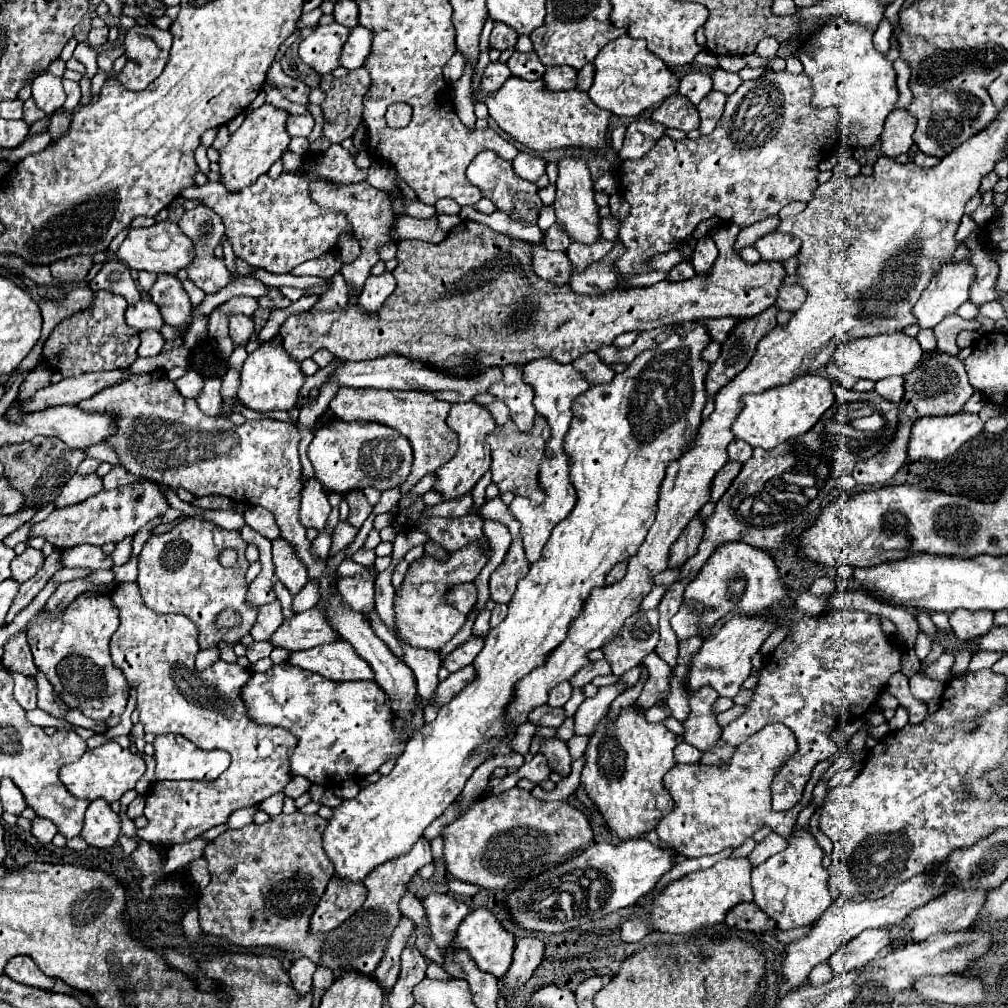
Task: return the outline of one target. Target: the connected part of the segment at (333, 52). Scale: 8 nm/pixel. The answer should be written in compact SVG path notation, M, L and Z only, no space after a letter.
M338 22L316 26L316 30L300 42L300 58L318 74L332 74L340 68L340 54L348 34L350 30Z

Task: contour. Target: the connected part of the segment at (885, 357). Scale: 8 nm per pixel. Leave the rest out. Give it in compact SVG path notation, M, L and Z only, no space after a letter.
M894 332L894 334L880 334L874 338L860 338L846 342L838 348L836 356L832 358L834 364L838 364L844 372L848 372L854 378L868 378L868 380L882 380L888 376L906 376L910 374L916 364L920 362L924 350L920 348L916 338L906 336L904 332Z

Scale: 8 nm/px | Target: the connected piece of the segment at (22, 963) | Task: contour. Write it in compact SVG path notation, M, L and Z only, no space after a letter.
M14 956L6 968L4 974L14 978L16 982L28 984L28 986L40 986L44 990L52 990L54 980L48 978L44 972L40 972L40 968L34 964L34 960L30 956Z

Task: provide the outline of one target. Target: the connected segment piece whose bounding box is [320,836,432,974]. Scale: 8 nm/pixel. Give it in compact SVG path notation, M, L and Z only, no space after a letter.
M422 836L408 854L394 858L392 862L384 862L382 866L378 866L378 870L374 870L374 874L368 874L364 878L364 884L368 888L368 898L366 898L364 906L358 912L354 912L352 918L346 920L342 926L338 926L326 934L320 964L332 968L334 974L340 974L342 972L340 968L344 968L344 970L352 968L352 970L360 970L364 974L372 974L382 958L382 952L386 948L386 942L388 942L394 926L398 924L398 918L400 918L398 900L406 892L408 880L412 878L412 874L416 870L420 870L424 864L430 864L430 862L432 862L430 840L426 840Z

